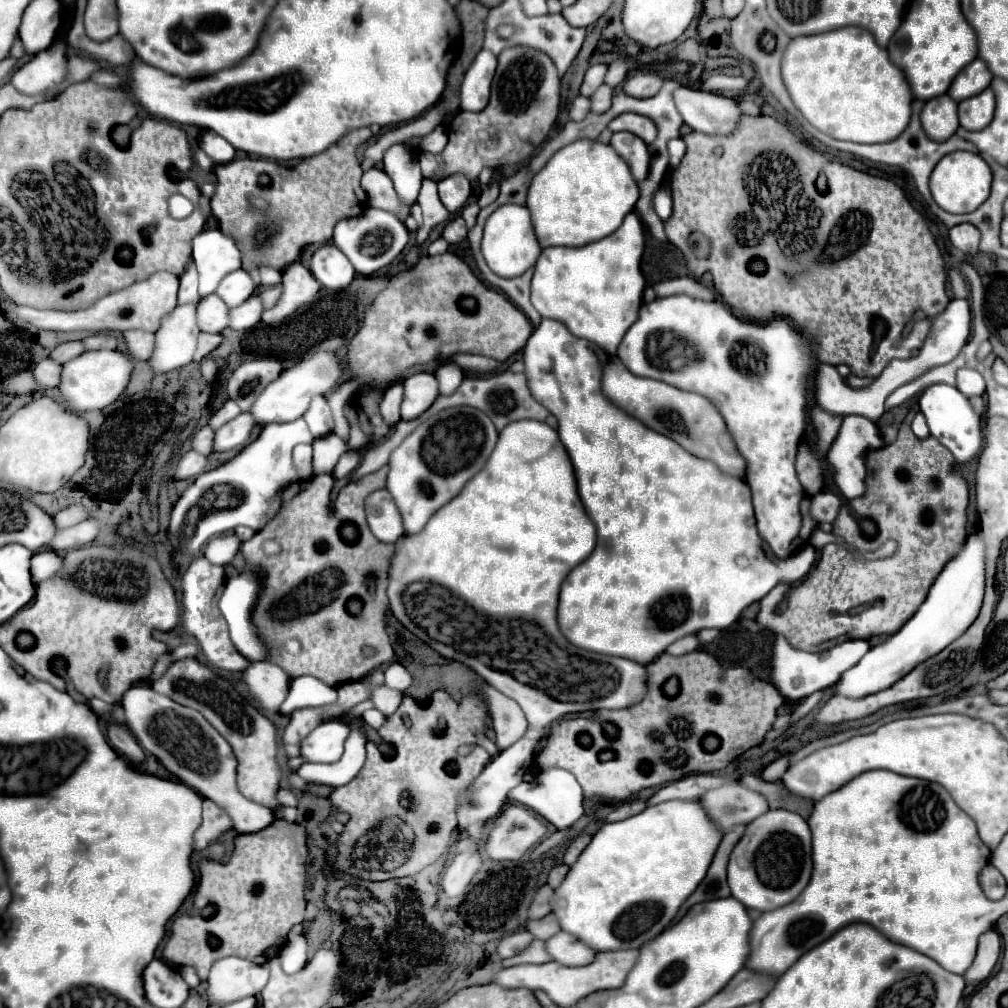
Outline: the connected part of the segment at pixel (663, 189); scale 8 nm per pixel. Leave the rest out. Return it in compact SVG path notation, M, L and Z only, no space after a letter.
M659 186L653 198L653 208L661 220L667 220L671 214L671 190L667 186Z

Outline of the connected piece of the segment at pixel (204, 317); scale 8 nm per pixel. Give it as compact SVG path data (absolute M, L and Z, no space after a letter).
M209 294L209 296L201 298L199 306L197 306L199 330L211 332L211 334L223 332L227 328L227 312L229 312L229 308L221 302L219 296Z

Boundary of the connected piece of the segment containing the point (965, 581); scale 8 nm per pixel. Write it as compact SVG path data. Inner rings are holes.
M971 534L963 550L951 562L947 562L945 570L931 586L927 600L921 604L915 616L899 632L873 646L859 664L845 670L845 674L841 674L839 682L833 686L833 694L845 698L863 698L867 694L875 694L877 690L885 690L899 678L907 676L919 662L925 662L927 658L939 654L939 650L947 648L955 638L959 638L973 624L981 608L985 584L983 554L985 546L981 538Z

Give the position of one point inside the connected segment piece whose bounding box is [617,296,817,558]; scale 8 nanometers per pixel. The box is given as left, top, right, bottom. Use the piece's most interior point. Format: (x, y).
(765, 414)

